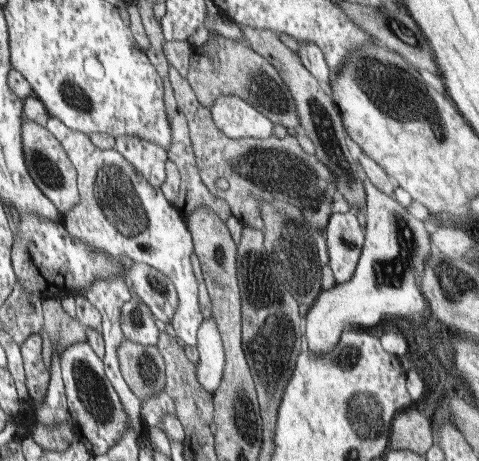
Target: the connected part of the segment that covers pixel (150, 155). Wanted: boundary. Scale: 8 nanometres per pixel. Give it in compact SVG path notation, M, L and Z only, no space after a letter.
M120 136L115 141L114 148L144 175L146 182L161 188L166 179L166 149L136 136Z

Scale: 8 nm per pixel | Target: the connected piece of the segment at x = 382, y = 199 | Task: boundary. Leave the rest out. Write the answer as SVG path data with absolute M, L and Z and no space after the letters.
M368 178L364 180L366 193L365 241L356 271L348 282L336 284L332 289L320 291L306 316L308 347L315 354L327 354L336 347L345 326L358 324L374 326L386 314L414 314L423 316L428 305L422 290L420 277L424 261L430 257L430 224L408 213L392 196L381 192Z

